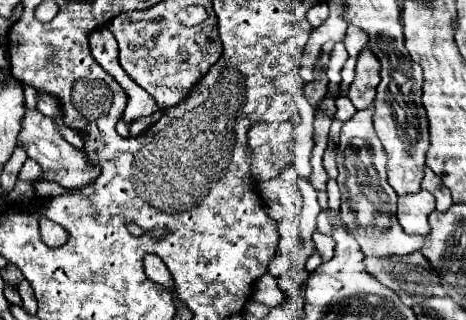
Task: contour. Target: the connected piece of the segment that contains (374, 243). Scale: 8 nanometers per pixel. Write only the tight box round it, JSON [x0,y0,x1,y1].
[338,108,424,256]

